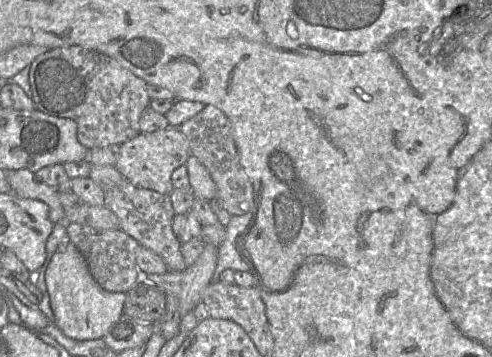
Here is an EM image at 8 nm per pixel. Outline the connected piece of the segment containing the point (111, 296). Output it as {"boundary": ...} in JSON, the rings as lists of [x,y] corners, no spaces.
{"boundary":[[[72,242],[54,253],[46,269],[45,281],[54,323],[67,337],[76,340],[102,338],[124,314],[126,293],[103,289],[90,273],[84,256]]]}

